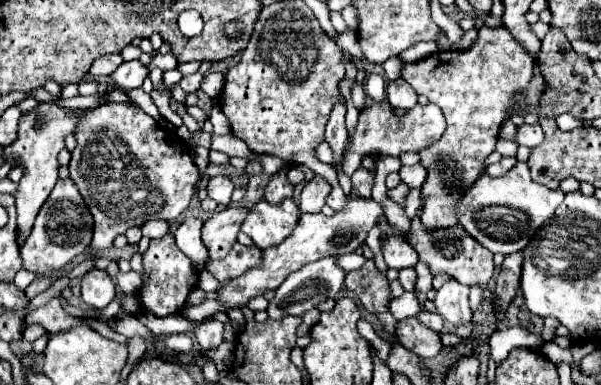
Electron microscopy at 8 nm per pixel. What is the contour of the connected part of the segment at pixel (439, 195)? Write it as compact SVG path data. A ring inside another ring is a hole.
M506 27L480 29L478 43L470 51L440 51L418 63L404 65L402 77L414 87L416 93L426 95L430 103L438 105L448 123L442 139L432 147L420 151L420 163L428 169L428 179L422 185L424 209L420 221L424 229L446 229L458 223L458 219L454 219L454 205L460 201L462 193L478 179L478 175L482 175L484 159L494 151L502 123L510 119L510 101L514 99L516 103L524 103L520 89L524 89L532 79L532 67L534 59L530 57L530 53L526 53L526 49L522 49L522 45L518 45L518 41L514 41L514 37L510 37L510 31Z

